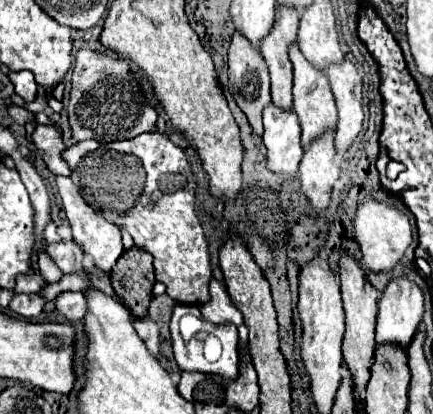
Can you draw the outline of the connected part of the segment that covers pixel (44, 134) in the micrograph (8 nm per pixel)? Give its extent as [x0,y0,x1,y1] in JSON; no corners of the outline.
[31,125,69,175]

